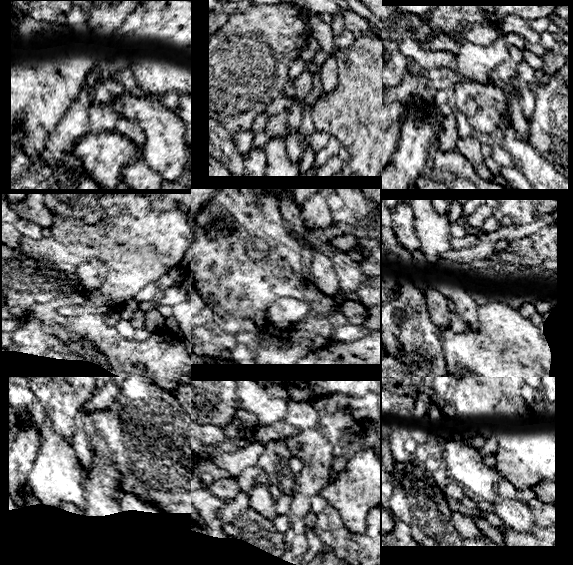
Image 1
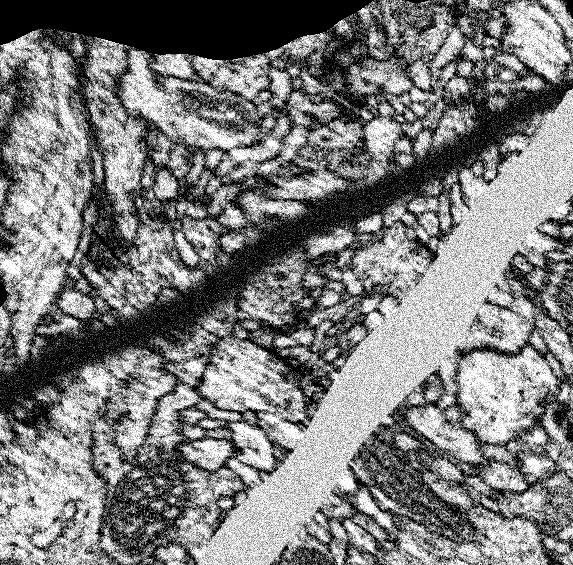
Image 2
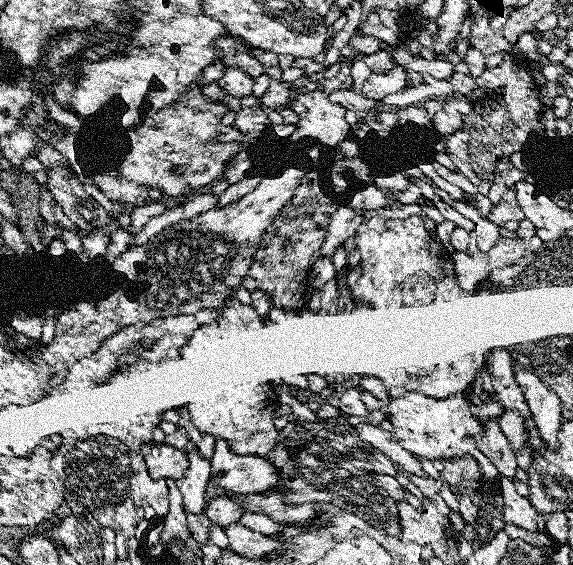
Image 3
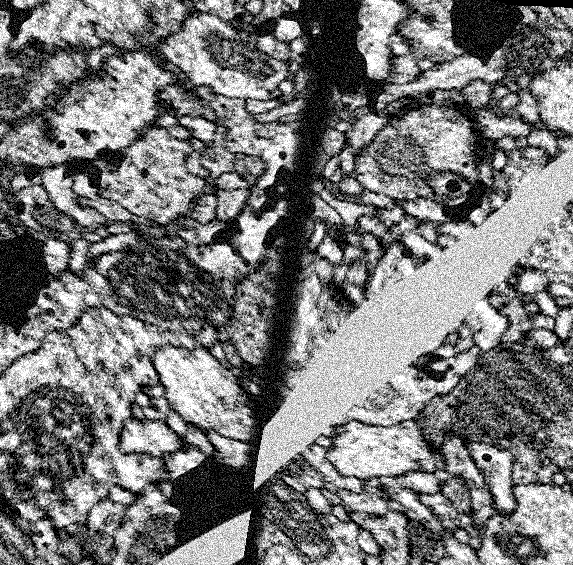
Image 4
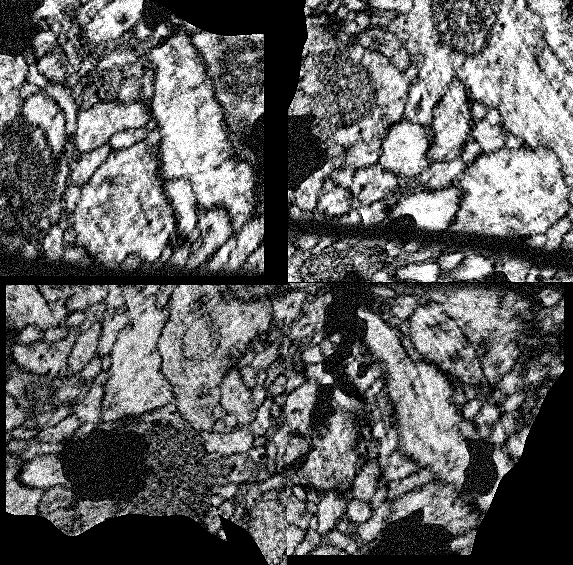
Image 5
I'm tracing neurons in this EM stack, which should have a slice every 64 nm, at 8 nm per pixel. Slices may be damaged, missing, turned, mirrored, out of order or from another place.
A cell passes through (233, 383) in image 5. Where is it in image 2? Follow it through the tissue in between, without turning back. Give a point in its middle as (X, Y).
(459, 212)

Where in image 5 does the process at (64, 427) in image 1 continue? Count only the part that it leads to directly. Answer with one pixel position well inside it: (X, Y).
(467, 12)

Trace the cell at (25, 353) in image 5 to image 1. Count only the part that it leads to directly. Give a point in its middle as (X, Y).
(199, 389)

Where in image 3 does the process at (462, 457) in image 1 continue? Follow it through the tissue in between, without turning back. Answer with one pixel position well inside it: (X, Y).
(383, 440)

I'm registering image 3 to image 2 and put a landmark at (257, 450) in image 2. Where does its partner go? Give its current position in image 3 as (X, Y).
(191, 475)

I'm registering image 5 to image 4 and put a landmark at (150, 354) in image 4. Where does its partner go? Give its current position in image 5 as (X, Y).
(546, 140)

